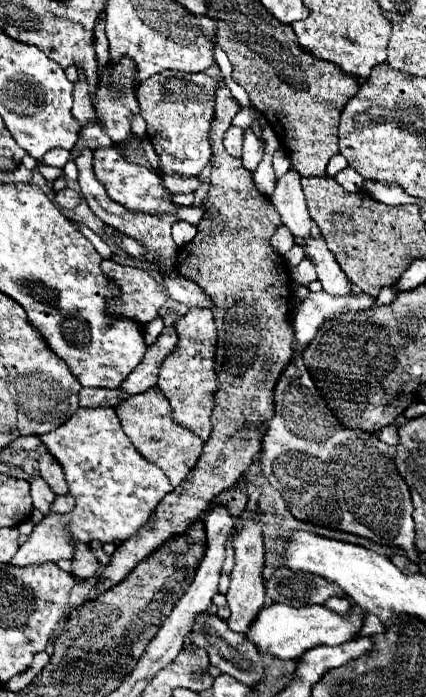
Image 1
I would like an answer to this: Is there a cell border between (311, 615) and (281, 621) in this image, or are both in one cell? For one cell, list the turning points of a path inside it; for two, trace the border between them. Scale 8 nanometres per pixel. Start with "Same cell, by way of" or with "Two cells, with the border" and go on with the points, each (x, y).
Same cell, by way of (298, 624)

